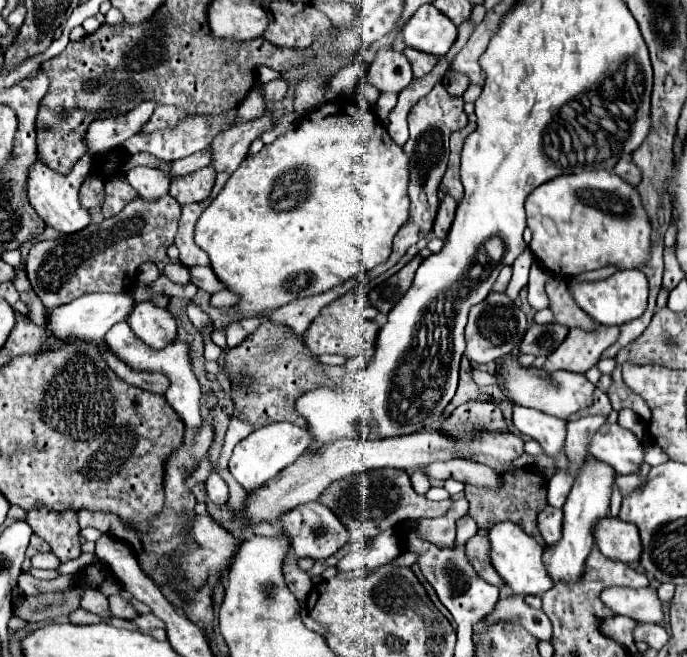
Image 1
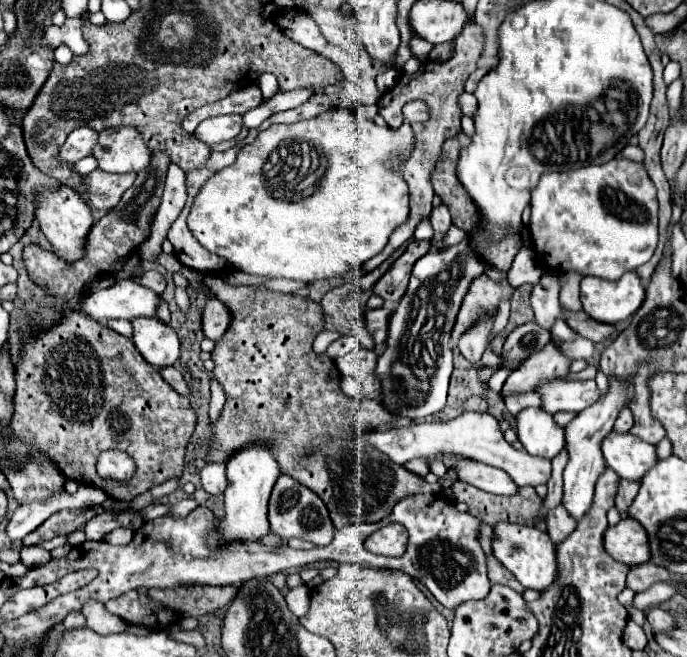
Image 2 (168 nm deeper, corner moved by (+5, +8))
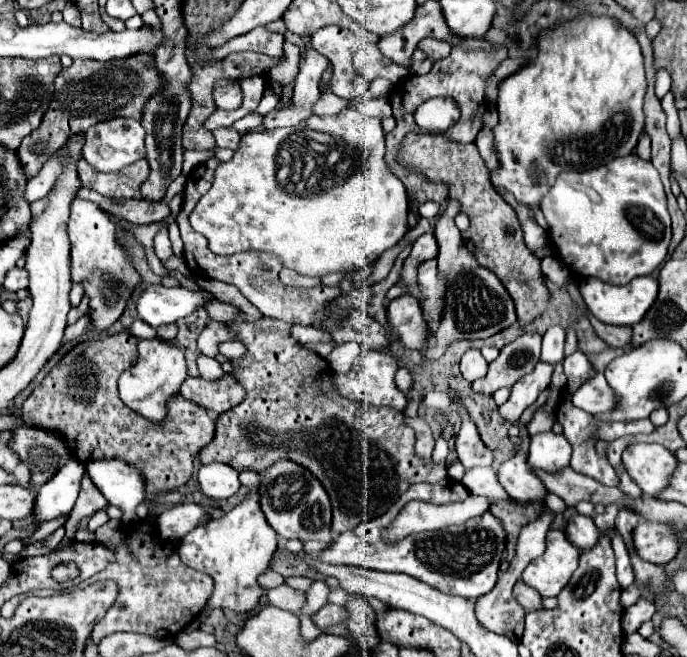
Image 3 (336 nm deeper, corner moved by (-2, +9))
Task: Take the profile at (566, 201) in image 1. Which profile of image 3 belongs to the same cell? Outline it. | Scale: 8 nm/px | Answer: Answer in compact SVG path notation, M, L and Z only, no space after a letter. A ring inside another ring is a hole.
M637 155L619 157L589 171L561 173L539 207L549 223L549 235L559 259L577 277L597 277L605 283L625 285L635 277L651 275L669 253L671 219L667 211L667 197L657 169L651 165L651 161Z

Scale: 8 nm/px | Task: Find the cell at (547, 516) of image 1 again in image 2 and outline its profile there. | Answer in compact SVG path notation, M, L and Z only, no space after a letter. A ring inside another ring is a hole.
M556 506L546 514L546 532L550 536L550 540L554 544L562 542L562 538L566 538L566 534L570 534L570 530L574 530L576 522L574 518L570 518L564 510L564 506Z

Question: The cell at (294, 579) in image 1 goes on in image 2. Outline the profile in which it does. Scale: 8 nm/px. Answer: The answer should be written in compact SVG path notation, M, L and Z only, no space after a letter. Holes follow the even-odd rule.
M212 380L212 400L210 400L210 420L218 420L218 414L222 412L222 406L224 406L224 390L220 388L220 384L216 380Z

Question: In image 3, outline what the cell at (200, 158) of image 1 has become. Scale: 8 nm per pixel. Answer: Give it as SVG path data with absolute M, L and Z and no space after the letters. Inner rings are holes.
M233 127L215 129L213 131L213 137L215 137L215 143L217 143L219 149L231 149L231 151L237 151L239 139L241 139L241 135Z

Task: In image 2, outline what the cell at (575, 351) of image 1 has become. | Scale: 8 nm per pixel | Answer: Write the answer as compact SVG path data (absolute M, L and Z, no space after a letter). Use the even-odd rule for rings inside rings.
M548 342L542 350L536 354L530 354L504 382L502 394L518 394L518 392L530 392L542 378L556 378L566 376L570 372L570 364L574 360L564 356L560 346L556 342Z

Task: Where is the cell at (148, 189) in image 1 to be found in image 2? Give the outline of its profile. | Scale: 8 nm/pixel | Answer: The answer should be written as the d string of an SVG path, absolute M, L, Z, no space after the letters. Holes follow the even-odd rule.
M128 126L102 130L98 146L92 154L98 158L98 168L118 174L142 172L152 162L152 154L142 136L138 130Z

